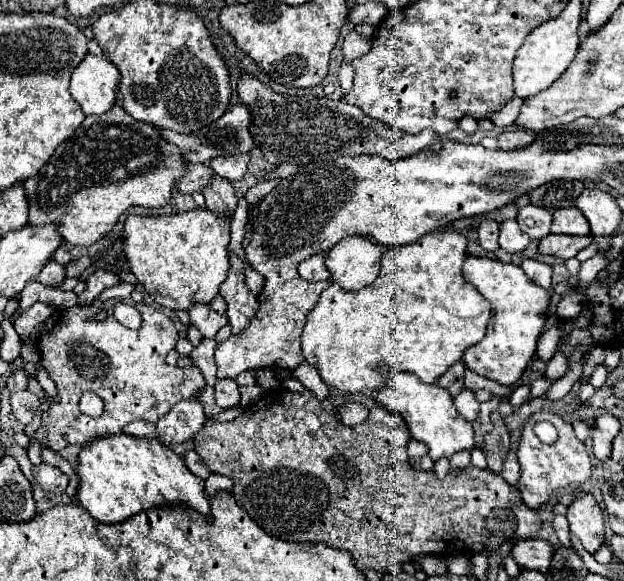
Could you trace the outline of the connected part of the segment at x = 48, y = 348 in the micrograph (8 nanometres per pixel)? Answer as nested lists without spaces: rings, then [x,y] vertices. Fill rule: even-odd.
[[[109,299],[105,303],[107,317],[103,321],[93,321],[93,305],[87,307],[71,307],[71,309],[57,309],[47,323],[43,323],[41,329],[41,339],[39,339],[39,349],[41,349],[41,363],[51,375],[51,379],[57,385],[57,395],[59,401],[51,405],[43,415],[41,415],[41,427],[35,431],[35,439],[43,441],[49,445],[53,451],[59,451],[67,445],[85,445],[87,441],[107,435],[107,433],[119,433],[127,423],[143,419],[155,423],[171,405],[175,405],[181,399],[199,399],[199,395],[205,389],[205,379],[197,367],[171,367],[165,363],[167,353],[175,347],[179,339],[179,331],[175,329],[175,323],[163,313],[153,309],[151,305],[145,303],[135,303],[133,299]],[[117,303],[127,303],[139,309],[143,315],[143,323],[137,331],[131,331],[123,327],[115,317],[113,317],[113,307]],[[85,391],[95,391],[101,395],[105,403],[105,411],[101,417],[87,417],[79,411],[79,399],[81,393]]]

